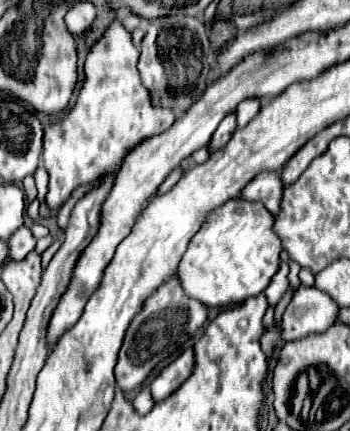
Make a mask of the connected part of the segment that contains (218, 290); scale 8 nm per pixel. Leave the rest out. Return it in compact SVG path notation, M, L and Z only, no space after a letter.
M234 199L222 205L222 209L210 213L210 221L206 221L206 227L202 227L190 241L188 251L178 263L176 275L184 287L184 293L202 301L206 307L234 305L246 301L248 297L260 295L268 287L270 279L276 275L280 267L280 253L282 253L282 243L274 233L274 215L258 201Z

